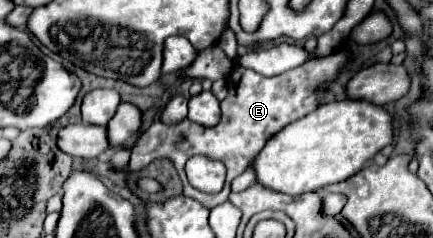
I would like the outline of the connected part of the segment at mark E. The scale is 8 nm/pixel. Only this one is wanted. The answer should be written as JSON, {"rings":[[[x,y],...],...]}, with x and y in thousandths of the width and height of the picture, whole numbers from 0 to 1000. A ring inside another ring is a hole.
{"rings":[[[778,210],[751,244],[714,252],[681,294],[667,294],[667,303],[654,303],[654,311],[626,319],[626,328],[603,319],[575,286],[538,286],[533,311],[524,319],[529,403],[510,429],[510,504],[501,529],[473,538],[473,529],[460,529],[432,496],[409,521],[376,521],[372,504],[358,504],[353,529],[335,563],[326,563],[326,580],[316,588],[307,647],[303,647],[298,714],[321,723],[335,697],[344,697],[353,672],[386,664],[404,689],[404,706],[413,723],[413,748],[423,765],[423,815],[460,840],[473,874],[497,874],[501,857],[524,840],[524,824],[533,807],[533,790],[529,790],[533,756],[570,714],[575,681],[584,672],[584,647],[594,647],[594,630],[603,630],[607,597],[617,597],[617,580],[630,571],[635,546],[649,546],[658,521],[667,521],[686,496],[700,496],[704,479],[732,462],[741,445],[741,429],[737,429],[741,361],[769,353],[783,328],[797,269],[806,261],[806,244],[811,244],[806,210]],[[460,647],[478,655],[483,672],[520,681],[524,756],[520,756],[520,790],[506,815],[469,815],[432,765],[427,681],[441,655],[460,655]]]}

